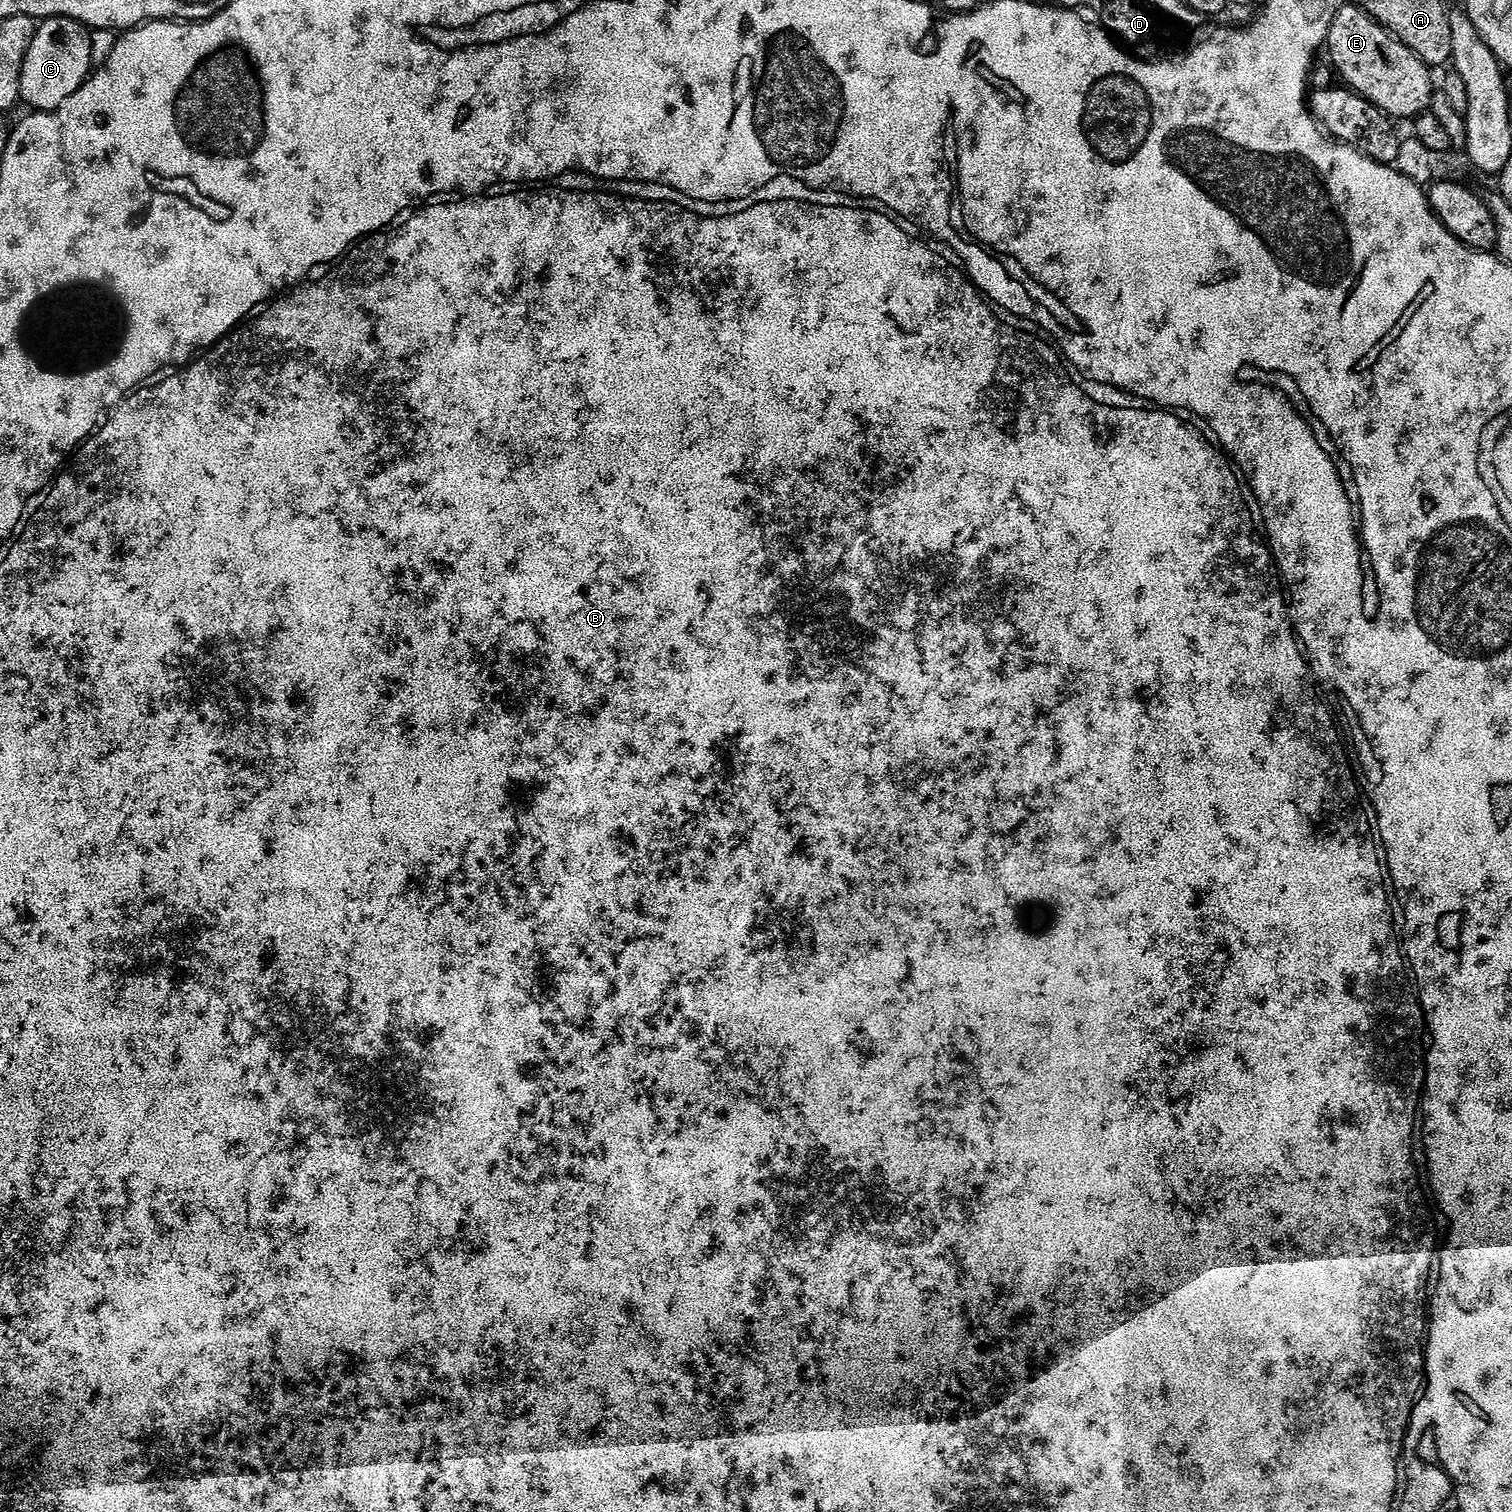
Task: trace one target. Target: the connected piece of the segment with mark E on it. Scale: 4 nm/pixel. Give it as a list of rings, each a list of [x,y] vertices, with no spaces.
[[[1355,3],[1337,8],[1336,17],[1328,31],[1328,42],[1326,52],[1332,55],[1331,67],[1340,71],[1340,76],[1345,85],[1351,88],[1353,92],[1364,96],[1374,106],[1378,106],[1387,116],[1392,117],[1393,121],[1400,120],[1411,121],[1423,112],[1429,111],[1432,107],[1432,98],[1434,87],[1432,88],[1432,76],[1429,65],[1424,64],[1417,58],[1411,50],[1402,43],[1401,40],[1390,35],[1380,23],[1369,16],[1363,7],[1355,8]]]

